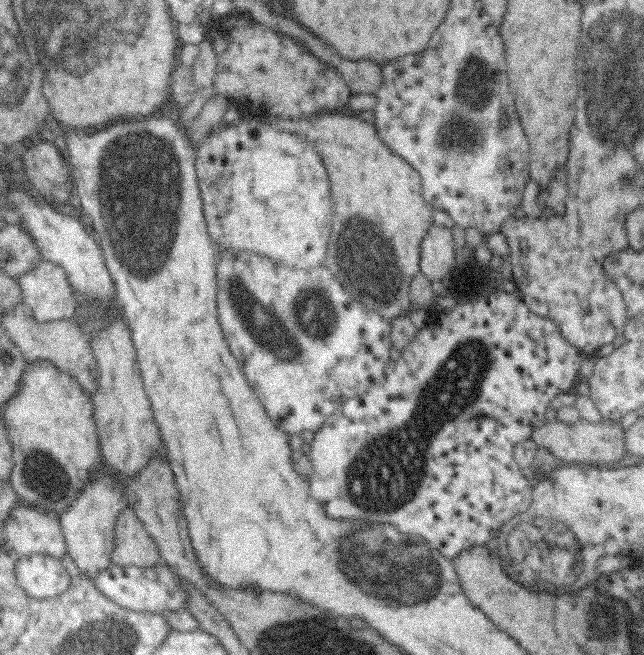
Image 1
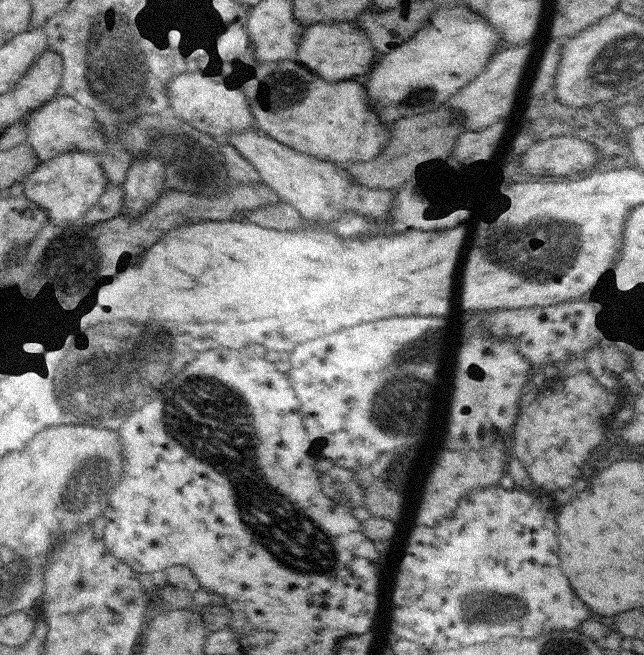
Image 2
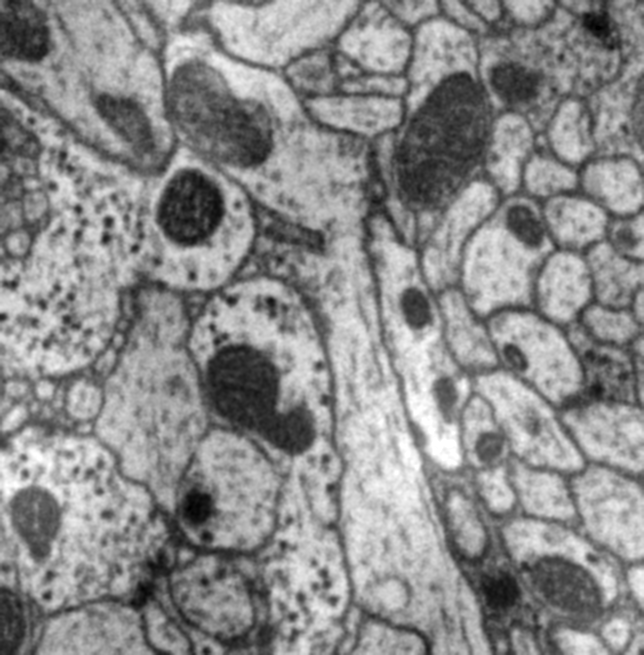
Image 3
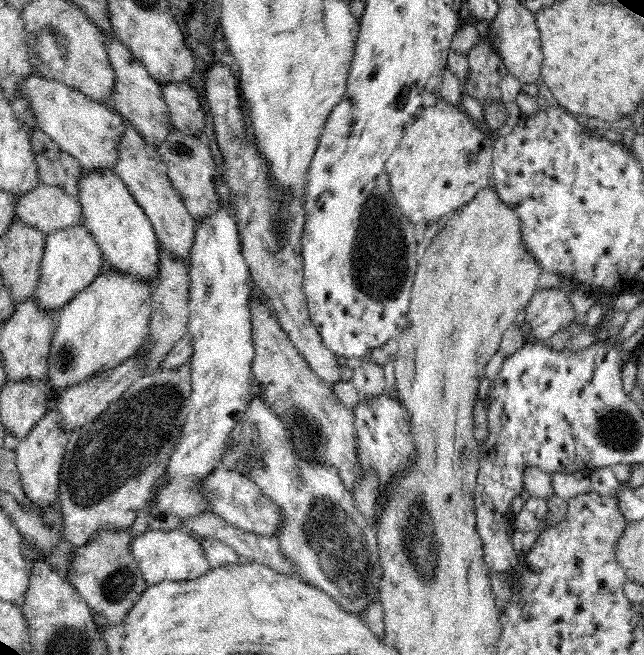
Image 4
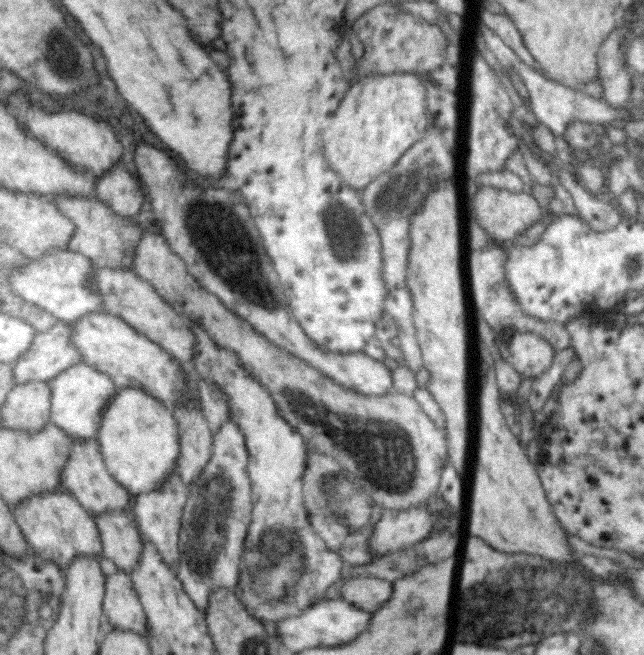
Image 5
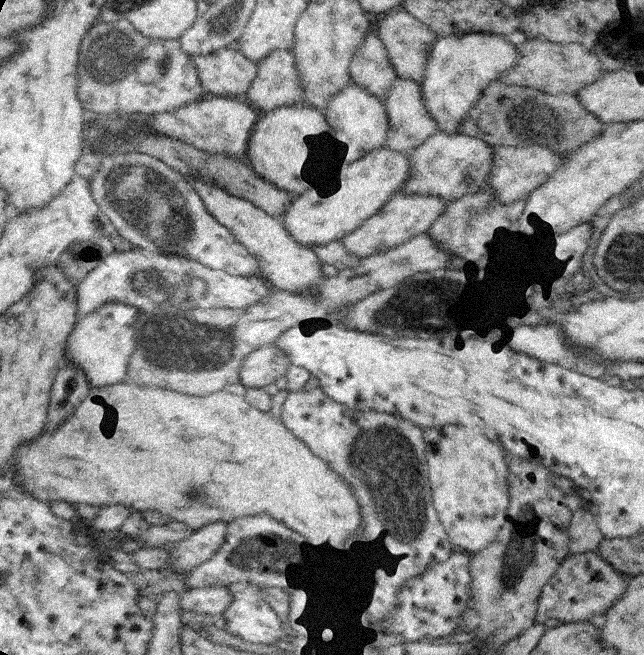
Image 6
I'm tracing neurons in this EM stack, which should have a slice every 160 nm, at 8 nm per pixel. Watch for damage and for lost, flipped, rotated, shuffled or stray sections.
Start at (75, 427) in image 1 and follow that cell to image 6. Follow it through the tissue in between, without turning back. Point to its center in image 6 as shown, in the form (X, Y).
(295, 149)

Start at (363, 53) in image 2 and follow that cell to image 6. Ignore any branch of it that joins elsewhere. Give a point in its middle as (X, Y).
(359, 122)

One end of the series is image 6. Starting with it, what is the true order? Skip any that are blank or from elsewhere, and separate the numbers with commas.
6, 5, 4, 3, 2, 1

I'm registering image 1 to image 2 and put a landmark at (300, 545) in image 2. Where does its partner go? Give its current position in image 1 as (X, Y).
(465, 363)

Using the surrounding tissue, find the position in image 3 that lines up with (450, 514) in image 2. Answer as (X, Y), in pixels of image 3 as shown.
(123, 490)

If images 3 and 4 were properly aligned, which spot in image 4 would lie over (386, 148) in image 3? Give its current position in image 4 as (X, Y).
(181, 451)

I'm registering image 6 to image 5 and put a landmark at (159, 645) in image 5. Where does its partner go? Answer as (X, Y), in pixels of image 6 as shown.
(147, 59)

